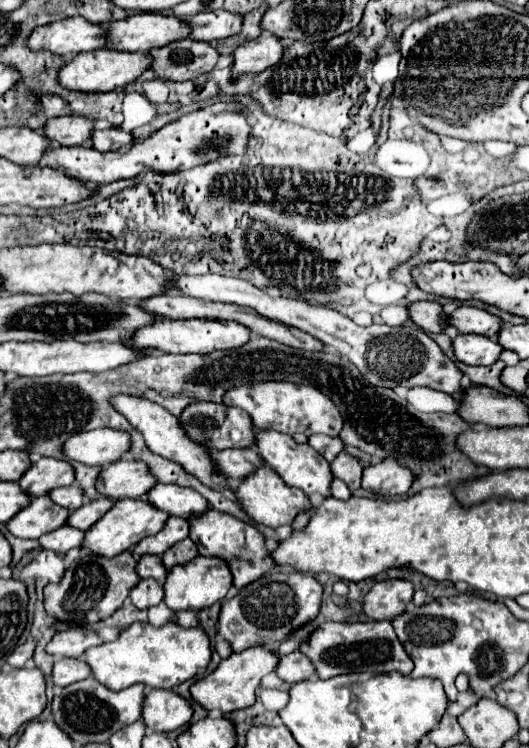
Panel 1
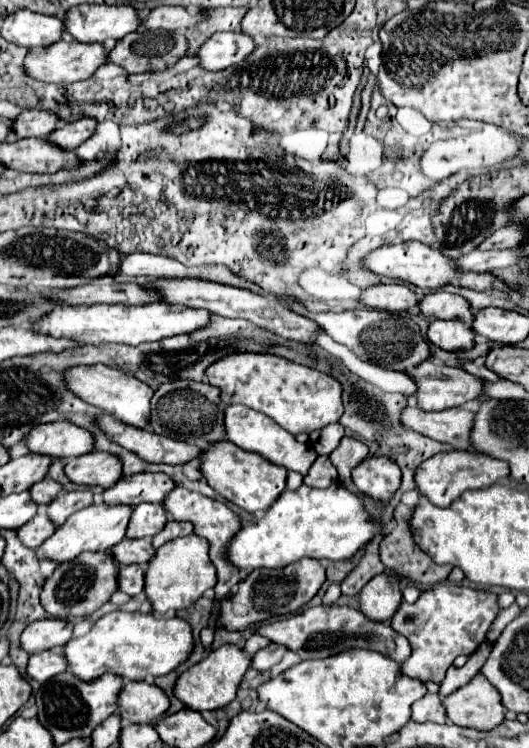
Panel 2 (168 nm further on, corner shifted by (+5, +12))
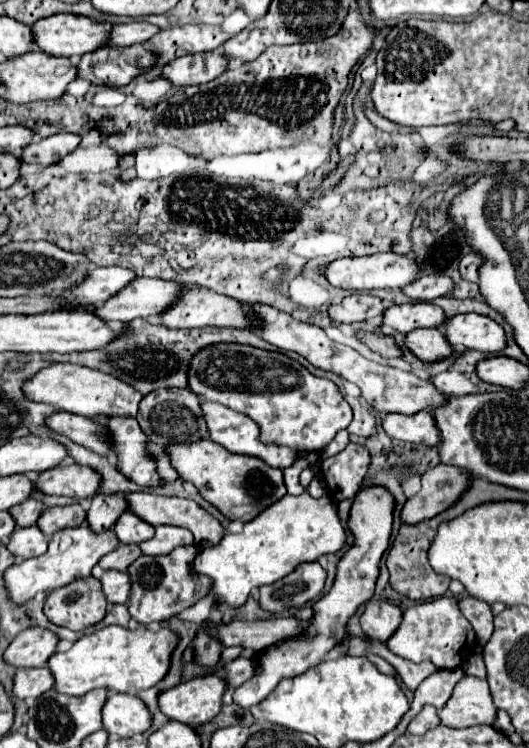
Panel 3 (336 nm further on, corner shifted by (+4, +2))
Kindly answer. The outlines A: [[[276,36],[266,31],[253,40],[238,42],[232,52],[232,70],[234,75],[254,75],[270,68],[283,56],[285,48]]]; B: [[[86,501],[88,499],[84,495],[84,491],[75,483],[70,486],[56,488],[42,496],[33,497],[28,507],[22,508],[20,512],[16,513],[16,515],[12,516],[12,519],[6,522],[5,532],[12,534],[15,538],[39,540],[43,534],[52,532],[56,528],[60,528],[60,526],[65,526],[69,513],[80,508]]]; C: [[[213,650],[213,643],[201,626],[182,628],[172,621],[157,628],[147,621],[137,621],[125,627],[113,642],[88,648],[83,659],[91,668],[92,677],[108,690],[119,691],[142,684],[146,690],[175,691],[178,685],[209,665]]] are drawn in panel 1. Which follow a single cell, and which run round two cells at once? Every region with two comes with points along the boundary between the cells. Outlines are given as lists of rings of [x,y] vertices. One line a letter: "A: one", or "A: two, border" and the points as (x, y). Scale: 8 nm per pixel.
A: one
B: two, border (49, 493), (49, 497), (55, 503), (69, 512)
C: one

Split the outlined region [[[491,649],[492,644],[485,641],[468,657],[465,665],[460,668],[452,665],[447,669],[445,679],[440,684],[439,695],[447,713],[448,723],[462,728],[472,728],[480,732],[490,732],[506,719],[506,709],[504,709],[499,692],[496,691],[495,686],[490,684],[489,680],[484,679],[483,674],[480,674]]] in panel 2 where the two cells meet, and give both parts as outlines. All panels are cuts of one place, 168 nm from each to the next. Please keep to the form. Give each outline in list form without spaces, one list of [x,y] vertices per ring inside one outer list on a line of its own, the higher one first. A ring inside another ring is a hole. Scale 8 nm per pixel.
[[[485,641],[468,657],[465,665],[460,668],[453,667],[453,665],[449,667],[445,679],[440,684],[440,697],[448,696],[456,690],[459,690],[464,684],[468,684],[469,681],[473,680],[480,673],[485,661],[487,661],[491,649],[492,644]]]
[[[483,674],[441,698],[448,723],[480,732],[490,732],[505,720],[501,696]]]

